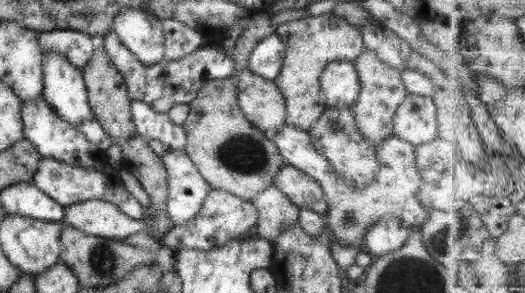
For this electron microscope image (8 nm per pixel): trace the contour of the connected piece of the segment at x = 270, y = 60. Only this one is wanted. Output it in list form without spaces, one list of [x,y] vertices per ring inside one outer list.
[[[273,34],[260,40],[242,64],[260,77],[273,81],[279,76],[285,57],[286,42]]]

